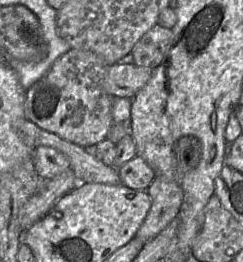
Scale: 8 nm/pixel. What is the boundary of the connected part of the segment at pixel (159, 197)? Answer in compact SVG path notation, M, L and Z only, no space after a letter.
M156 175L146 191L151 198L151 207L136 234L145 243L178 216L183 202L183 191L179 184L161 175Z

